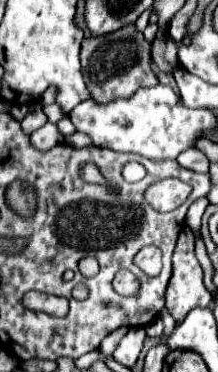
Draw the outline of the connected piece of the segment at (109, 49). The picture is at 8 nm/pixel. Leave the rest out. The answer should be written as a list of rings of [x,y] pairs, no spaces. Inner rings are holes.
[[[133,25],[103,37],[87,37],[81,47],[81,67],[91,99],[105,105],[109,101],[115,101],[117,97],[131,97],[141,87],[157,85],[159,81],[151,71],[149,49],[149,43],[141,33],[135,31]]]

